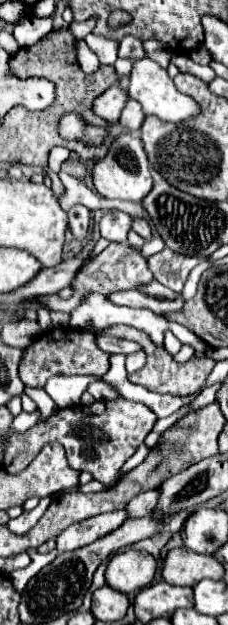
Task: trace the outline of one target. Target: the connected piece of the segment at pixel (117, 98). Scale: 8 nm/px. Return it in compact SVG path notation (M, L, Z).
M112 85L94 101L94 113L100 115L104 121L118 121L122 109L128 103L128 91L120 85Z

